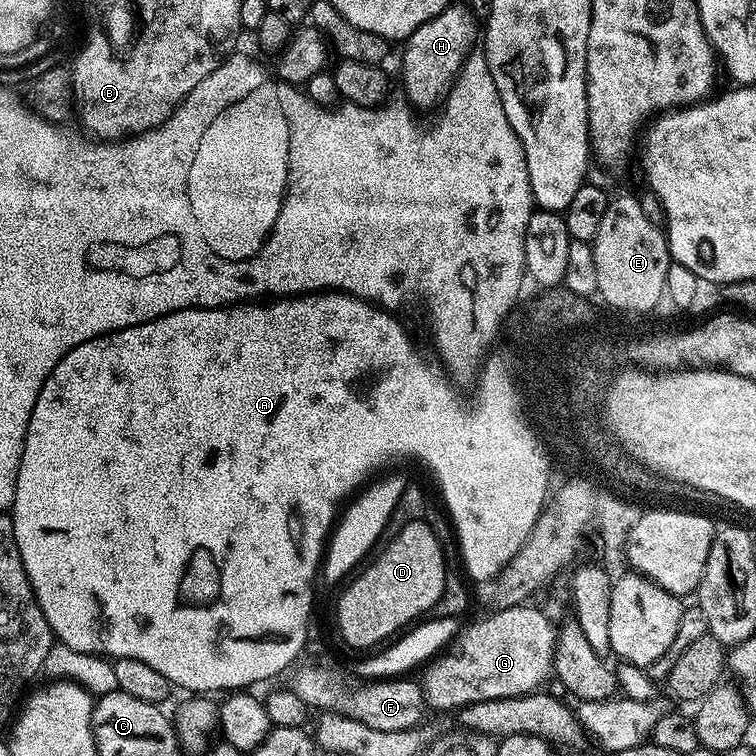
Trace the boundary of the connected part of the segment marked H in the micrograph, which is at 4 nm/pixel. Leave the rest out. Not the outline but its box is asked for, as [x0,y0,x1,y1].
[400,2,478,108]

